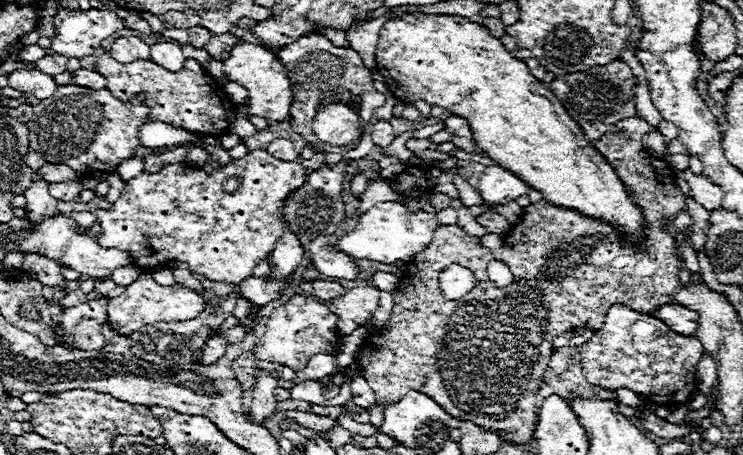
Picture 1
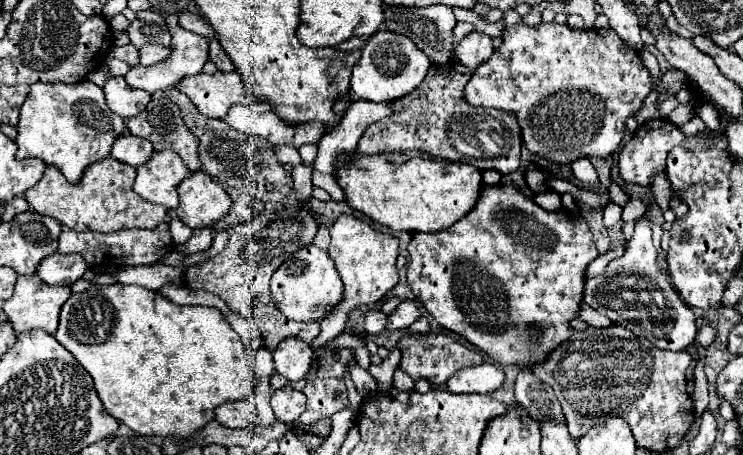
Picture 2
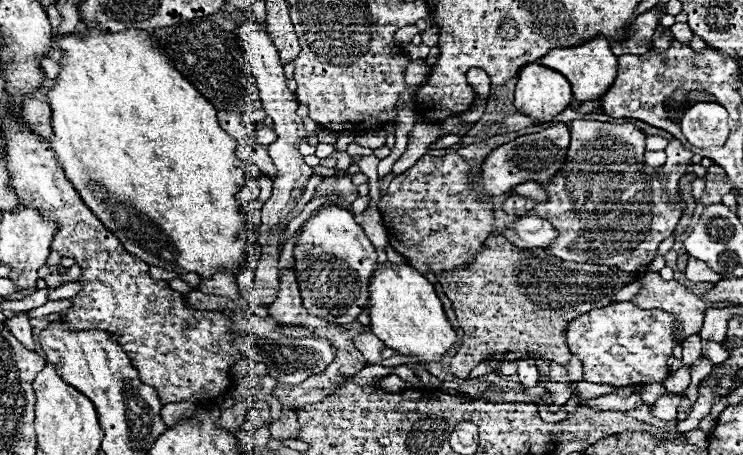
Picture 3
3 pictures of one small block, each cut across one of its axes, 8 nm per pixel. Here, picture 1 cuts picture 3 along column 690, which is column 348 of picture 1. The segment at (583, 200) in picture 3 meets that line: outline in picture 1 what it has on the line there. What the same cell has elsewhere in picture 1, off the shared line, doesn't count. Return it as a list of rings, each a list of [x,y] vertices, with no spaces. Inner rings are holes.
[[[368,286],[368,288],[352,288],[344,296],[335,298],[328,304],[328,308],[340,318],[340,334],[348,336],[358,326],[366,324],[376,308],[378,308],[378,294],[380,290]]]

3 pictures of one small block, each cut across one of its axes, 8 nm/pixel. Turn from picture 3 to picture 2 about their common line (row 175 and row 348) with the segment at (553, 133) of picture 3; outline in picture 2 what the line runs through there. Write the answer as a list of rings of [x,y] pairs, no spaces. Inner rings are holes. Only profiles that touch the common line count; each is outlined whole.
[[[484,186],[476,206],[468,212],[468,216],[460,218],[452,228],[440,230],[436,234],[416,232],[412,242],[408,244],[408,252],[410,252],[408,274],[406,274],[408,284],[414,292],[414,296],[422,302],[422,306],[436,318],[436,322],[440,326],[464,336],[470,344],[474,344],[476,348],[486,352],[502,368],[504,366],[516,366],[520,370],[524,370],[524,368],[532,370],[536,364],[540,364],[540,362],[544,362],[544,358],[548,358],[548,352],[556,350],[556,346],[560,346],[564,340],[568,340],[572,336],[574,328],[570,326],[570,320],[580,314],[582,288],[584,288],[584,280],[586,280],[586,266],[598,256],[598,250],[594,246],[594,240],[592,240],[592,234],[588,230],[586,220],[572,222],[566,216],[566,212],[562,212],[562,210],[560,212],[546,212],[534,200],[526,198],[516,186]]]

